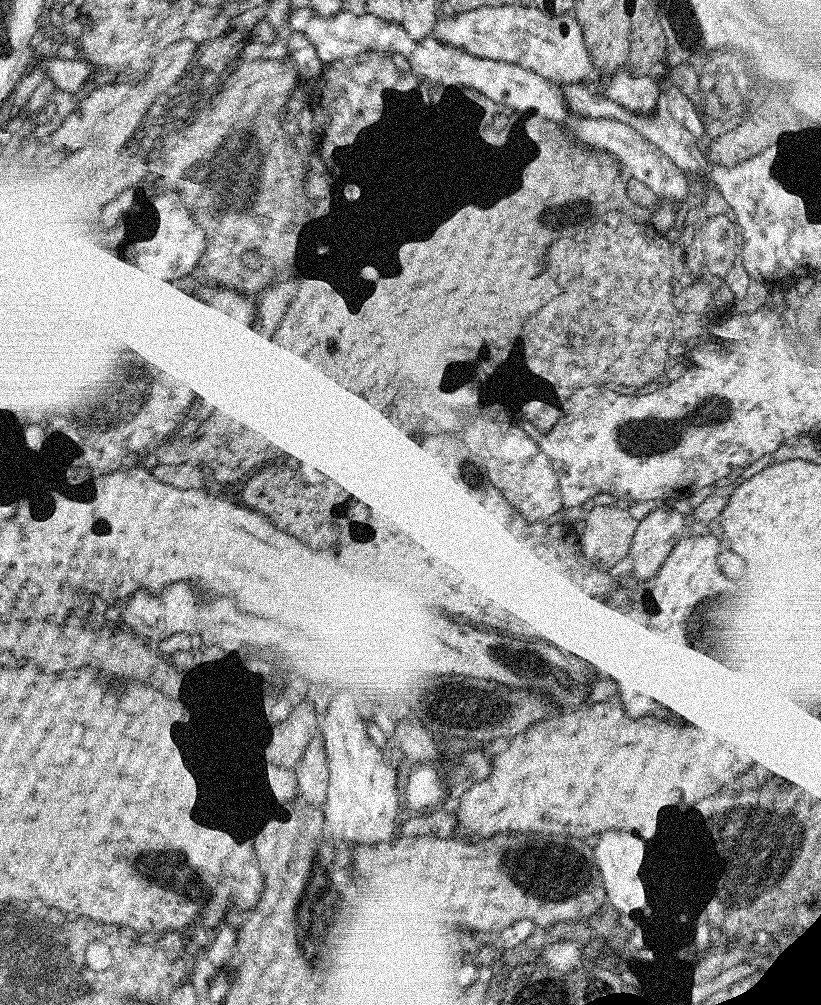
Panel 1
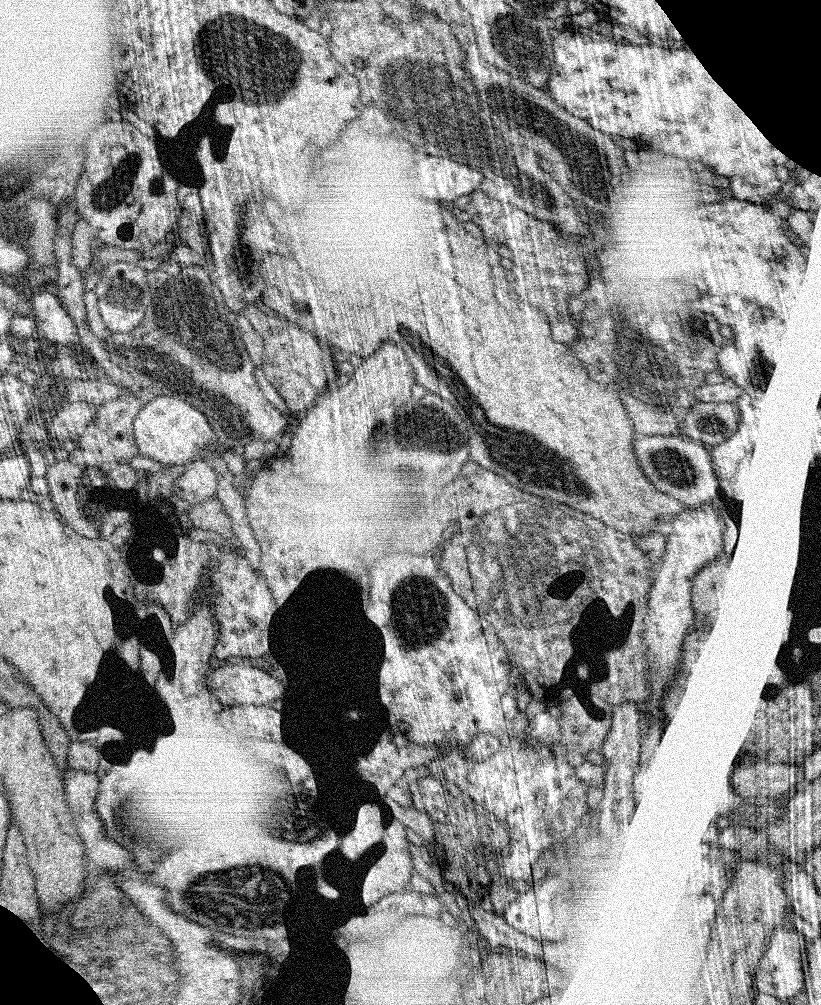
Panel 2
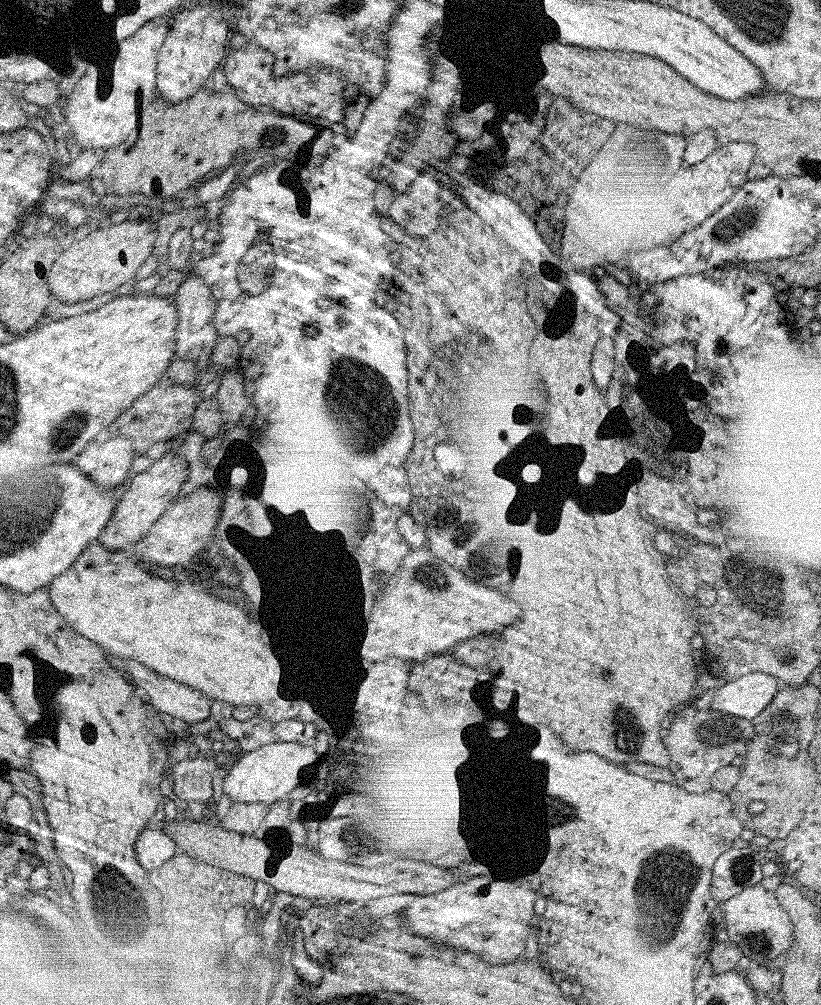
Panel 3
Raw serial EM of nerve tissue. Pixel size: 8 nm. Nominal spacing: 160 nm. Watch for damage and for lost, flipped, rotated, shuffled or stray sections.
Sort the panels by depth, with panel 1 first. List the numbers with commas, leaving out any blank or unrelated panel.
1, 3, 2

